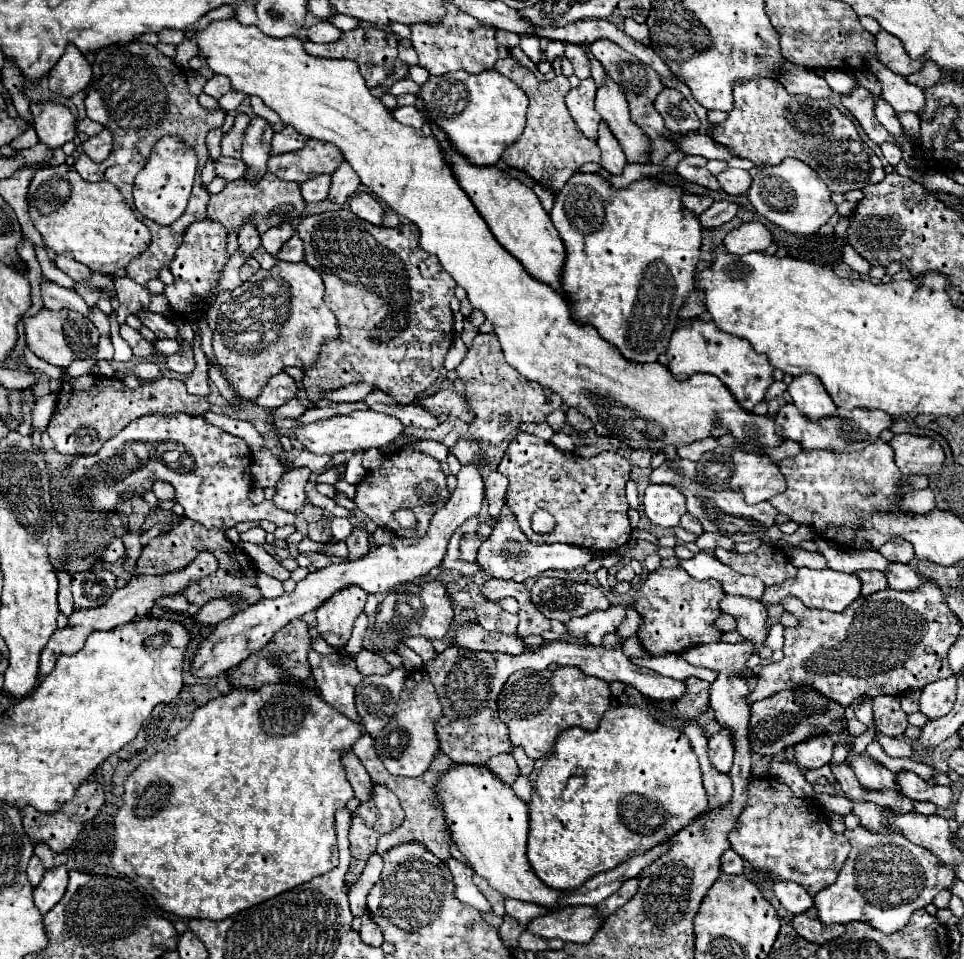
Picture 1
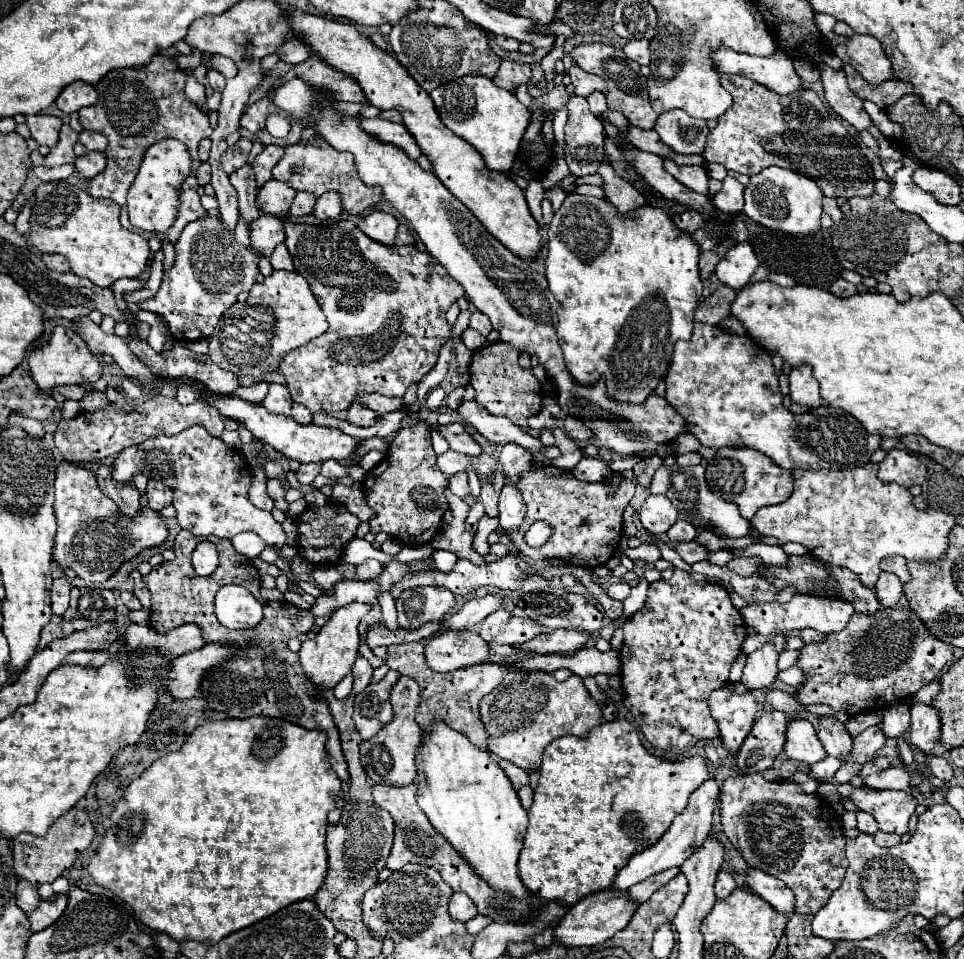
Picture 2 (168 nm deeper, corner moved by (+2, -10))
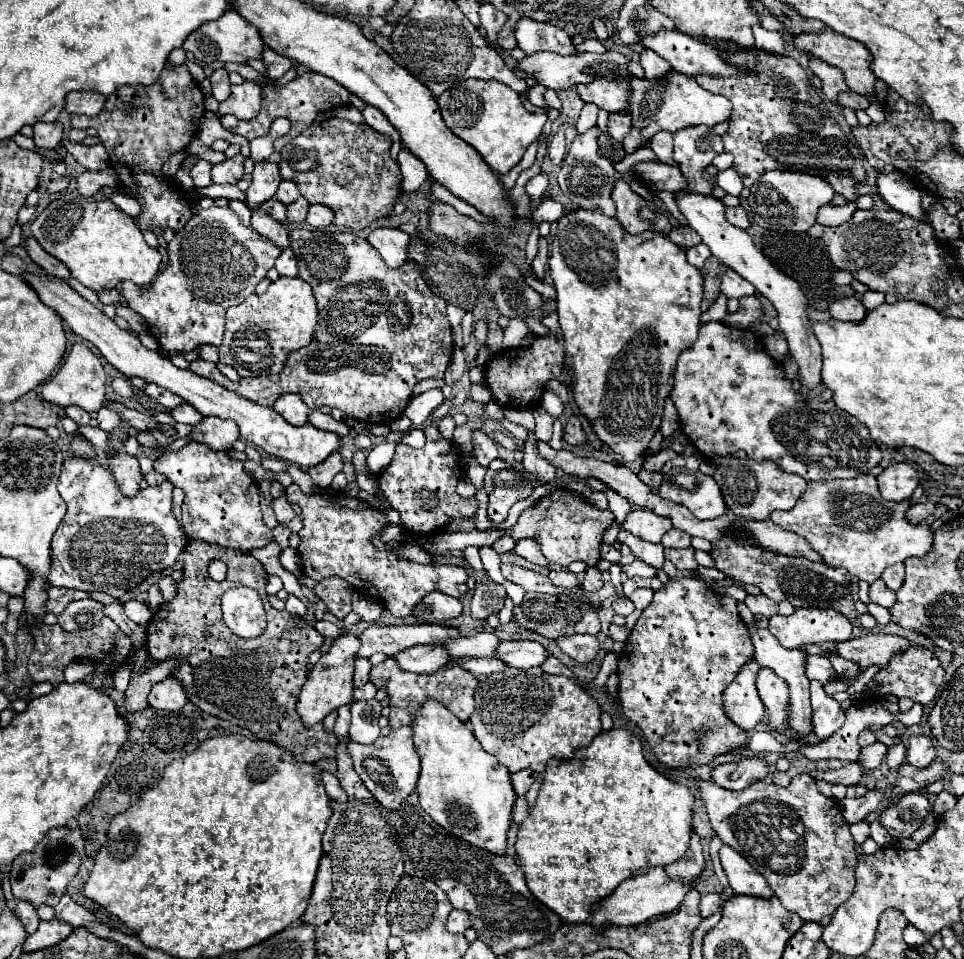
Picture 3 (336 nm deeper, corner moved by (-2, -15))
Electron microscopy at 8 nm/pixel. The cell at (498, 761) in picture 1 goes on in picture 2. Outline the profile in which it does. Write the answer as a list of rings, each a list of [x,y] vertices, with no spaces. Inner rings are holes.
[[[498,760],[498,764],[500,764],[500,768],[506,772],[506,776],[510,778],[514,790],[520,790],[522,786],[528,784],[528,772],[526,772],[526,770],[522,770],[522,768],[514,766],[512,762],[506,762],[506,760]]]

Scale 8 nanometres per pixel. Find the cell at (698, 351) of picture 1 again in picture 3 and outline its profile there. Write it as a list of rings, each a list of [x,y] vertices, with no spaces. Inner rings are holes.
[[[718,321],[704,323],[696,343],[678,357],[670,397],[676,405],[684,435],[708,459],[732,455],[738,449],[744,449],[752,461],[772,461],[782,471],[798,473],[806,481],[852,479],[868,473],[882,459],[882,451],[858,419],[838,409],[832,401],[804,401],[804,397],[794,395],[792,383],[784,377],[782,365],[764,351],[758,337],[748,329],[734,329]]]

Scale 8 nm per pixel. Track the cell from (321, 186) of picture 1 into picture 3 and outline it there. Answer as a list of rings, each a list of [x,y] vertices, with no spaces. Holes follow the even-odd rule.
[[[300,197],[300,199],[296,199],[290,207],[288,207],[288,221],[290,223],[302,223],[304,219],[306,219],[306,215],[308,215],[308,207],[310,207],[310,203],[304,199],[304,197]]]

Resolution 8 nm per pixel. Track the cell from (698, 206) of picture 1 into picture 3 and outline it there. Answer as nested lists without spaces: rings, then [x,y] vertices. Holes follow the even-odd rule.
[[[676,227],[676,229],[672,229],[670,231],[670,241],[674,241],[678,247],[682,247],[682,249],[688,249],[688,247],[694,247],[694,245],[698,245],[702,239],[696,235],[696,231],[692,229],[692,227]]]

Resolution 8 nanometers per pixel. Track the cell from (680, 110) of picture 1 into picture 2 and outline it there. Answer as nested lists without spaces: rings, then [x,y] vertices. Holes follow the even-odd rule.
[[[684,110],[662,114],[654,126],[660,140],[678,154],[702,154],[708,140],[706,120],[690,118]]]

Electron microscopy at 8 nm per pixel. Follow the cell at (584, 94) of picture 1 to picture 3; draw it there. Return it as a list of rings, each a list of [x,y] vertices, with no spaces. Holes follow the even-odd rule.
[[[594,125],[586,133],[574,137],[574,141],[572,141],[572,145],[570,145],[564,161],[562,161],[562,169],[558,173],[558,185],[560,185],[560,189],[568,195],[568,199],[576,207],[582,207],[582,209],[600,207],[602,213],[606,213],[606,215],[612,217],[612,215],[616,215],[614,203],[610,199],[610,191],[612,191],[614,183],[616,183],[616,179],[614,179],[614,167],[600,153],[598,135],[600,135],[600,129]]]

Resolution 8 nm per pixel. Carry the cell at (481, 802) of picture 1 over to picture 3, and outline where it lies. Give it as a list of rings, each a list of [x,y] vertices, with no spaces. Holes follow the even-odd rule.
[[[426,701],[420,707],[412,729],[414,747],[422,761],[416,787],[422,809],[448,833],[458,835],[492,855],[506,855],[508,829],[512,825],[516,801],[510,771],[490,753],[482,751],[482,745],[474,739],[472,731],[440,703]]]

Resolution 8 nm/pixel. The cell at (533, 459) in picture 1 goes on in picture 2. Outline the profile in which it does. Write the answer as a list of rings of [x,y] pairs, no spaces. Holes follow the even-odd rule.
[[[506,444],[500,454],[500,464],[504,468],[506,480],[516,480],[520,476],[518,488],[526,502],[526,518],[520,524],[514,534],[508,534],[514,546],[520,554],[532,560],[548,560],[548,558],[560,558],[568,564],[584,566],[584,568],[596,568],[606,564],[620,546],[620,534],[622,534],[622,512],[628,506],[628,502],[634,496],[634,482],[624,480],[616,494],[608,494],[610,486],[604,482],[580,482],[570,472],[560,468],[536,468],[532,466],[532,456],[528,450],[524,450],[518,444]],[[534,522],[546,522],[552,528],[552,536],[548,538],[546,546],[530,548],[524,542],[524,534]]]

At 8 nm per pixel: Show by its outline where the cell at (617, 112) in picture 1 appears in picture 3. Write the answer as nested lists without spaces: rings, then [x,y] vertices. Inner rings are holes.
[[[674,191],[674,201],[680,209],[680,213],[686,217],[688,225],[702,237],[704,245],[712,251],[714,257],[718,257],[726,267],[734,269],[738,275],[748,279],[758,293],[762,293],[768,301],[778,311],[778,321],[780,321],[780,331],[786,335],[790,355],[798,363],[798,377],[800,385],[806,389],[814,389],[820,385],[820,367],[822,367],[822,357],[820,357],[820,343],[814,339],[814,333],[810,331],[808,325],[808,315],[806,315],[806,297],[798,283],[778,271],[754,245],[752,237],[748,231],[734,227],[732,223],[726,221],[724,217],[724,205],[720,199],[712,195],[700,195],[700,193],[686,193],[686,191]]]

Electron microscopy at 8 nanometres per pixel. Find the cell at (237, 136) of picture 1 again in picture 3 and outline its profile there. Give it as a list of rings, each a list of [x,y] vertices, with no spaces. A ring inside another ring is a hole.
[[[238,153],[232,159],[226,159],[212,167],[214,183],[236,183],[244,175],[244,157]]]

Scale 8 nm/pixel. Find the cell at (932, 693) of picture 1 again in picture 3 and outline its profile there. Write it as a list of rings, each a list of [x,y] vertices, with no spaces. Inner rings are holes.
[[[914,735],[910,737],[908,751],[906,751],[906,761],[914,767],[926,767],[934,761],[936,757],[936,745],[932,737],[926,735]]]

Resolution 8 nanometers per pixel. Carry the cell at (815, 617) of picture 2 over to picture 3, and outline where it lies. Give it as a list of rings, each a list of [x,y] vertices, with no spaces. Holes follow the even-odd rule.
[[[802,607],[792,615],[774,615],[768,621],[770,633],[788,649],[798,649],[806,643],[838,643],[852,637],[852,623],[846,615],[834,609]]]

